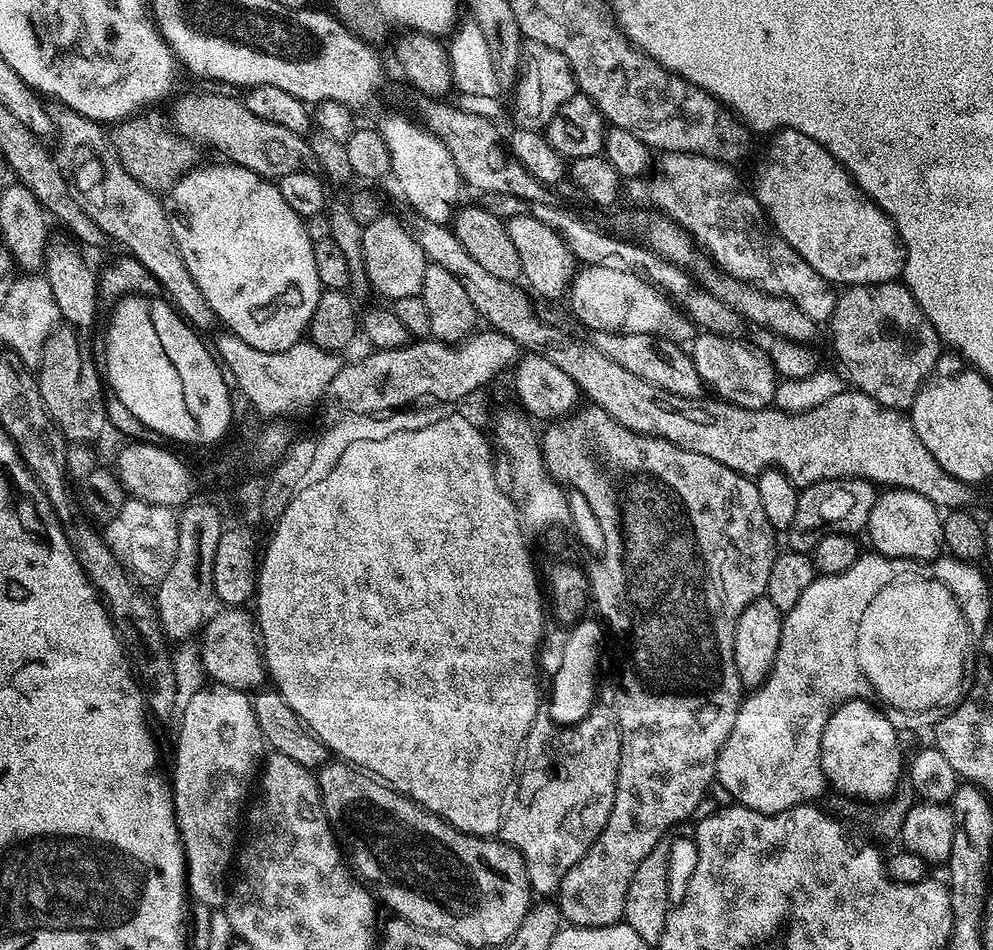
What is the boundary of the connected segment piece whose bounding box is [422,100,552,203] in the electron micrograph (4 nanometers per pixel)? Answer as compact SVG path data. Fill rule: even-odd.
M428 100L422 108L423 123L429 131L435 133L446 146L458 167L461 181L485 194L511 194L528 203L550 202L551 189L534 178L525 167L517 162L516 158L508 154L507 149L494 141L500 134L495 124L488 118L468 112L460 108L454 108L444 100Z

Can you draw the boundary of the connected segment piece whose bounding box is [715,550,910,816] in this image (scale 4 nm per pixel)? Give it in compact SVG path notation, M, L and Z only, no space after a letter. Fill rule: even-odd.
M875 550L865 551L854 566L850 566L850 570L842 570L842 574L817 575L816 580L806 586L798 603L783 617L784 625L774 666L763 684L751 689L741 699L738 718L734 718L734 730L730 730L723 750L718 754L715 783L721 784L736 799L733 801L739 807L769 816L819 801L819 796L826 789L820 761L822 730L826 730L826 722L847 700L871 701L874 696L871 684L856 661L858 622L862 622L862 613L866 611L866 606L870 606L874 594L878 594L882 586L890 586L903 577L907 568L910 568L909 561L892 560Z

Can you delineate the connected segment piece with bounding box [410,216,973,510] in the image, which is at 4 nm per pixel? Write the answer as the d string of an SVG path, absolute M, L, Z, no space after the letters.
M416 216L413 221L410 227L418 246L422 246L424 255L431 263L442 266L442 270L447 270L450 274L454 274L454 278L458 278L462 290L466 290L470 302L476 307L477 317L484 319L485 316L489 320L487 323L493 329L506 338L513 339L521 349L547 356L550 362L554 362L554 366L558 366L558 370L565 372L576 383L577 389L583 395L585 392L592 399L589 401L595 407L606 410L606 414L610 414L614 422L634 430L639 436L657 436L659 440L676 444L680 448L694 450L694 454L704 454L706 458L714 458L714 462L722 462L722 466L728 466L730 470L740 472L749 478L756 478L768 469L776 469L784 472L786 478L797 489L809 488L811 484L823 480L851 478L871 480L877 486L908 488L912 492L930 498L930 502L934 502L941 510L960 510L971 502L973 489L958 478L946 474L946 470L938 466L934 454L926 450L922 438L918 438L918 430L914 430L911 419L903 411L888 409L874 398L868 397L866 393L857 390L842 391L834 398L822 402L822 406L799 414L782 412L775 406L746 410L742 406L728 404L719 398L691 400L682 398L678 394L670 394L658 386L650 386L650 382L642 382L642 378L630 374L630 370L622 370L622 366L618 366L616 362L598 351L595 343L583 344L580 340L560 340L559 334L550 325L543 324L532 309L532 304L528 301L529 293L516 288L518 286L511 280L494 278L494 274L489 274L474 258L470 258L470 254L463 249L456 233L448 224L430 222L421 216Z

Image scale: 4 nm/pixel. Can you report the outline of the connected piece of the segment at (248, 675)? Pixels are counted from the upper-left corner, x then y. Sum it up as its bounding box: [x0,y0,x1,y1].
[198,606,266,690]

